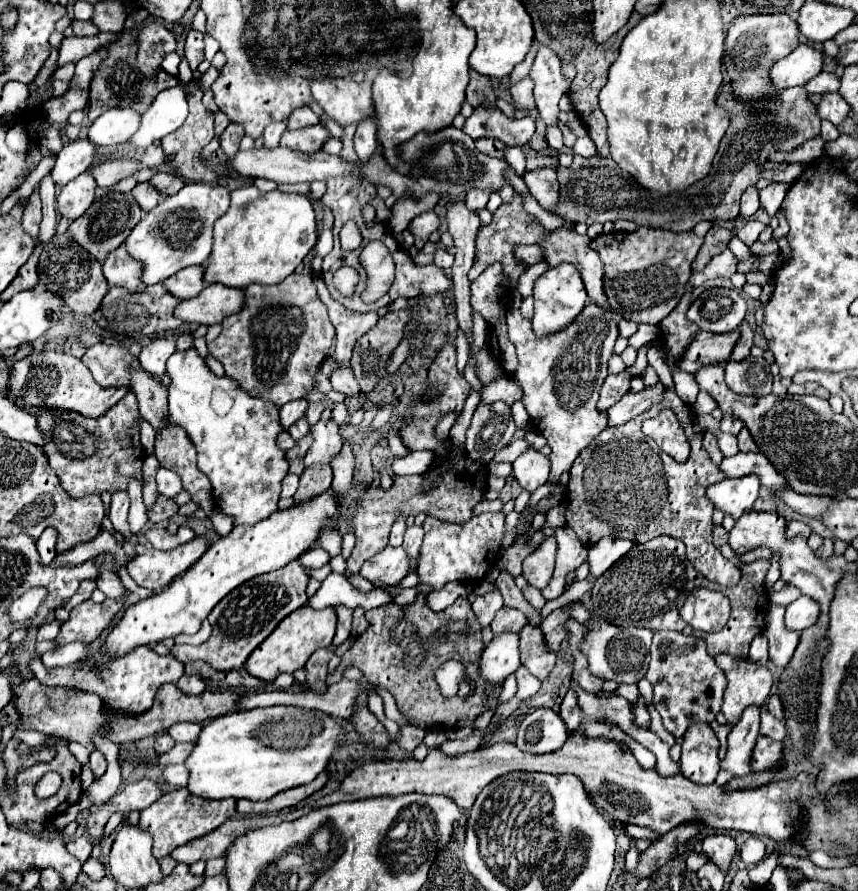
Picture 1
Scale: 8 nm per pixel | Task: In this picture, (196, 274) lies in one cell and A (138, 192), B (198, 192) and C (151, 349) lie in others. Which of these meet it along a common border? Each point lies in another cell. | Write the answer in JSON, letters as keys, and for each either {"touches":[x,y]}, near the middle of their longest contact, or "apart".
{"A":"apart","B":{"touches":[182,269]},"C":"apart"}

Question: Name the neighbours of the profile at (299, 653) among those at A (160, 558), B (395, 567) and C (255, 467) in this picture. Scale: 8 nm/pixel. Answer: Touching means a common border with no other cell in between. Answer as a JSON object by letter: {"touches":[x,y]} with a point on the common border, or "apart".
{"A":"apart","B":"apart","C":"apart"}

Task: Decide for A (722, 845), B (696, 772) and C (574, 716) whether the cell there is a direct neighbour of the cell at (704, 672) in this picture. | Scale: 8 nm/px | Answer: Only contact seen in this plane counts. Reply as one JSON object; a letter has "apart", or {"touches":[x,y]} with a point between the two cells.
{"A":"apart","B":{"touches":[695,721]},"C":"apart"}

